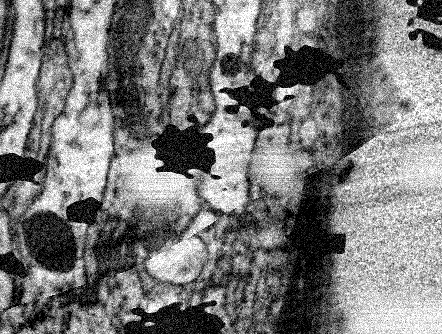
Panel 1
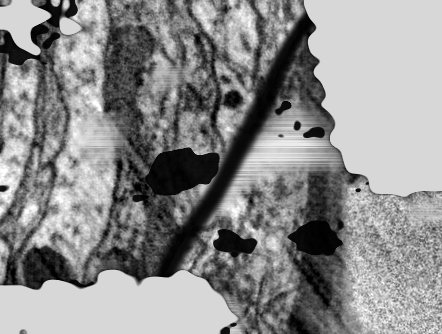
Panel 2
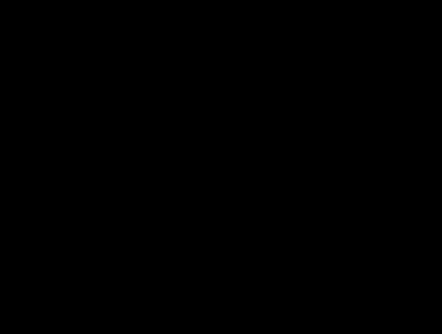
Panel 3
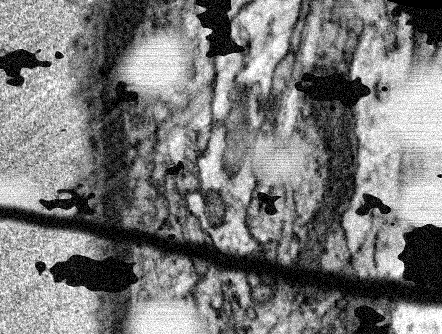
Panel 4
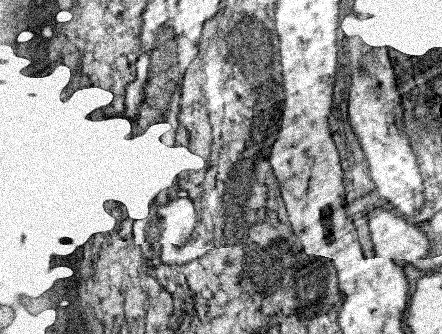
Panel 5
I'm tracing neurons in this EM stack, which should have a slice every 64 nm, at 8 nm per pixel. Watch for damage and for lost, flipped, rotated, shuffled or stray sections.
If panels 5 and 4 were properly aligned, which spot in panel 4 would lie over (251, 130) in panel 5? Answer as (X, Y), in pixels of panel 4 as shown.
(322, 196)

